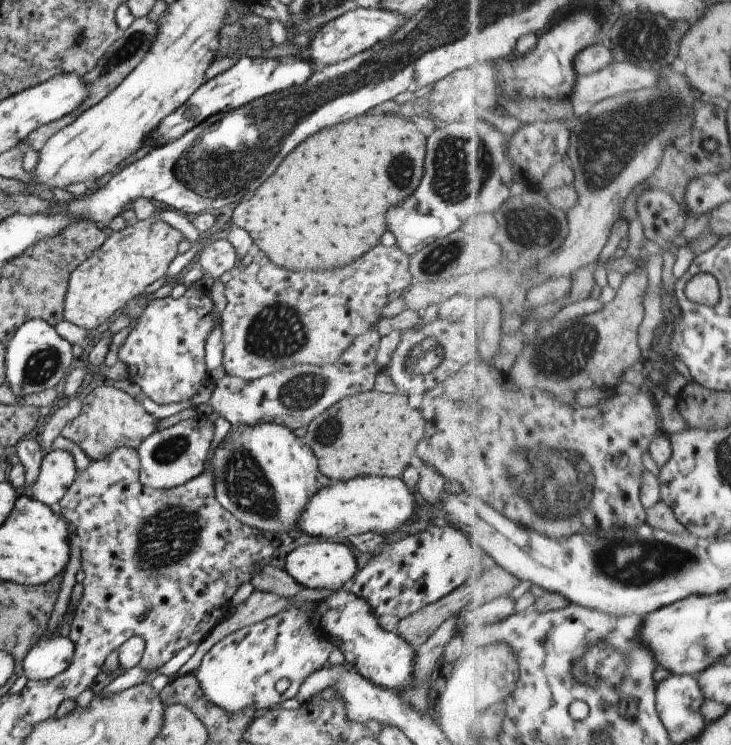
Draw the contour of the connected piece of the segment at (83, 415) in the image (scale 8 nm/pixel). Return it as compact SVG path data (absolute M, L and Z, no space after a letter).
M98 386L81 404L81 410L62 430L61 436L76 443L92 462L106 459L121 447L138 449L155 431L157 420L143 406L122 390L112 386Z

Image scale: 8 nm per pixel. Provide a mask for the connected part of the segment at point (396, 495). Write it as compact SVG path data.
M367 475L348 481L332 482L307 503L302 510L298 528L316 538L350 539L352 536L372 532L376 535L399 532L415 516L420 500L400 477Z

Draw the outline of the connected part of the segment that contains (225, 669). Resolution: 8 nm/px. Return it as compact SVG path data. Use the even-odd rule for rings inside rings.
M295 606L263 622L250 627L243 627L241 630L222 638L208 650L201 666L194 674L205 698L216 707L220 707L222 711L230 715L236 715L245 709L260 712L260 710L266 710L266 708L272 709L276 704L284 703L289 699L295 699L303 681L315 671L325 668L324 666L326 666L334 648L332 640L322 630L313 627L312 615L299 610ZM280 680L290 682L290 686L282 694L276 688Z

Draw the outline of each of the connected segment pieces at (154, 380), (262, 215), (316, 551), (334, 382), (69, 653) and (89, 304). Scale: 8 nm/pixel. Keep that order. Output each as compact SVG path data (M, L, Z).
M193 283L177 300L167 297L152 300L130 332L118 352L118 359L126 364L129 380L140 386L144 394L157 405L168 405L189 401L202 387L207 377L205 345L210 334L221 325L221 314L211 298L211 290Z
M378 115L378 116L362 116L354 118L348 122L339 123L331 128L326 128L314 136L310 136L308 140L304 140L302 144L298 144L300 148L294 148L284 162L278 166L278 170L258 186L258 190L254 192L254 196L247 200L242 200L234 212L230 224L244 229L252 241L254 241L255 249L261 251L273 264L294 271L322 271L334 270L344 265L355 262L364 254L367 254L372 248L380 244L381 237L387 232L387 221L384 216L389 209L397 203L402 203L409 198L419 186L423 176L423 163L425 162L425 147L427 139L420 132L417 126L406 117L400 115Z
M314 542L298 546L286 556L286 571L292 579L308 589L340 590L346 582L353 579L358 572L359 563L356 557L344 544L334 542Z
M374 326L370 328L369 332L358 336L335 364L323 366L295 365L270 375L264 375L254 381L244 381L229 375L224 376L217 382L215 391L212 392L212 398L209 400L209 405L216 411L216 416L226 418L232 425L230 433L242 428L242 426L265 423L285 425L292 430L307 426L315 417L323 414L342 398L373 391L376 375L382 369L381 366L374 364L376 348L378 348L379 340L382 337L378 332L379 328L379 326Z
M55 633L50 638L44 638L32 645L23 661L23 676L27 680L42 681L51 680L61 674L73 660L75 645L69 637L63 638L59 633Z
M158 216L114 232L93 256L70 274L63 320L88 332L114 318L117 310L166 274L170 263L179 255L178 244L182 239L184 236L178 230Z

